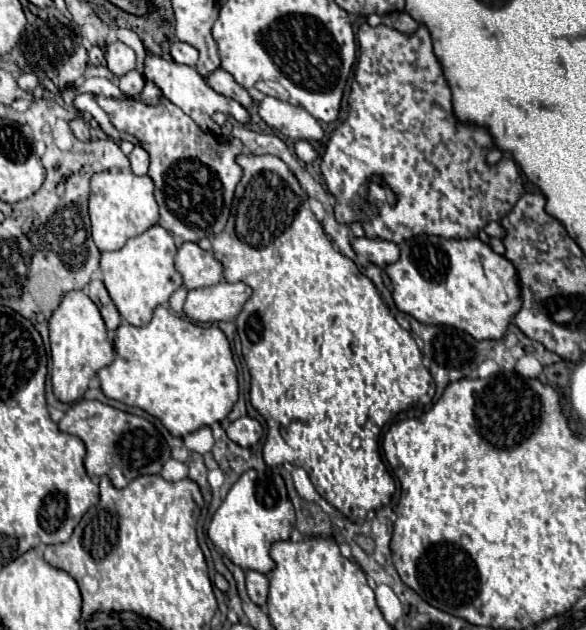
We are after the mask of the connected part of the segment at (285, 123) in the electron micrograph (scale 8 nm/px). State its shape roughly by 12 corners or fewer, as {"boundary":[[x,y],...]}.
{"boundary":[[276,97],[258,103],[260,117],[286,137],[320,141],[324,129],[302,107]]}

